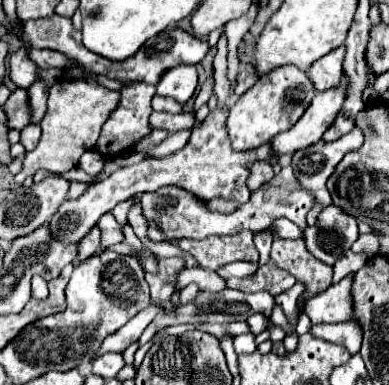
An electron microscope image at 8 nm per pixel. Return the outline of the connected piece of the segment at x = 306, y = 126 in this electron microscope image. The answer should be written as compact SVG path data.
M341 76L341 84L337 88L317 92L315 98L311 100L309 108L301 116L301 120L289 130L283 132L281 136L275 136L271 140L273 150L283 156L283 154L293 154L301 148L307 148L315 142L321 140L325 130L335 122L337 114L343 108L343 102L347 100L349 92L349 76Z

